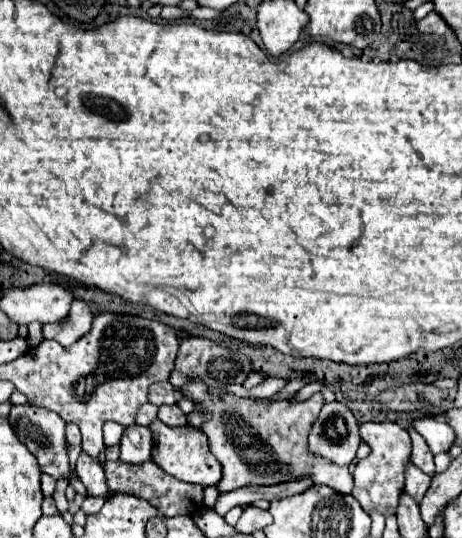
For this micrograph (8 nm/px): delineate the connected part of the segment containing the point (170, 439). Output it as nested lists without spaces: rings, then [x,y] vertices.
[[[153,420],[149,424],[153,436],[155,436],[155,452],[153,452],[153,462],[165,470],[167,474],[175,476],[177,480],[183,482],[193,482],[199,486],[215,486],[221,478],[221,466],[215,460],[215,456],[209,450],[207,436],[203,436],[201,430],[195,430],[191,426],[177,426],[171,428],[163,424],[161,420]]]

